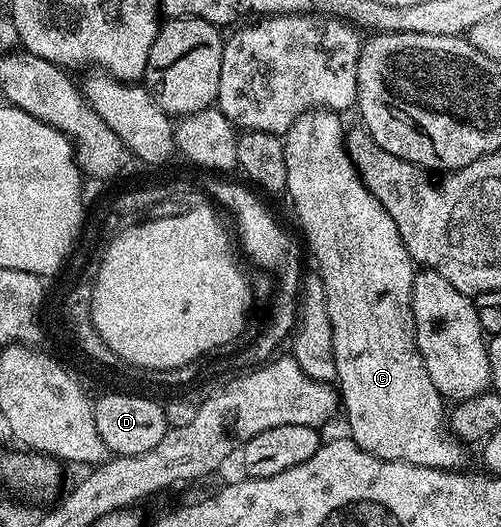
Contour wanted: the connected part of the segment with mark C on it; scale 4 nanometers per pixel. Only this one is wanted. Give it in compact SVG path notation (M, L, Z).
M309 109L301 114L300 118L283 135L284 155L286 156L286 191L287 197L292 197L292 206L296 209L296 218L304 229L304 238L308 241L308 250L316 257L315 269L320 275L324 291L326 292L326 312L330 316L330 328L334 332L334 364L336 365L336 382L338 393L342 403L342 414L348 417L348 430L353 442L358 444L366 452L378 456L382 460L394 460L395 462L409 462L426 468L438 468L439 470L456 470L464 462L465 447L450 433L446 425L446 402L441 398L438 388L430 380L430 372L426 372L426 364L418 352L416 343L416 329L414 328L414 312L412 311L412 285L418 273L410 252L406 252L406 244L398 232L398 224L386 212L386 208L366 188L361 180L352 158L348 154L346 145L346 126L340 123L341 115L328 110Z

